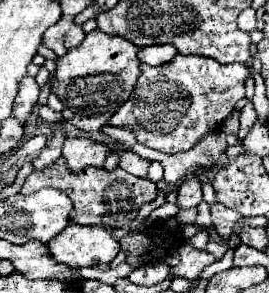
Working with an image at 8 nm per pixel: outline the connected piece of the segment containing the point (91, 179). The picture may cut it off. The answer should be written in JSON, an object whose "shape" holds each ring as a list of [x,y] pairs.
{"shape":[[[63,159],[55,161],[51,167],[47,167],[43,171],[33,171],[25,179],[21,193],[35,193],[37,189],[43,189],[43,187],[55,187],[55,189],[61,189],[69,195],[69,199],[73,201],[73,211],[69,215],[71,223],[105,225],[105,227],[113,227],[113,229],[125,227],[127,223],[135,221],[141,205],[151,203],[157,197],[157,185],[155,183],[151,183],[149,179],[135,177],[135,175],[123,171],[121,167],[117,167],[113,171],[89,167],[89,169],[79,171],[79,173],[69,173]]]}

